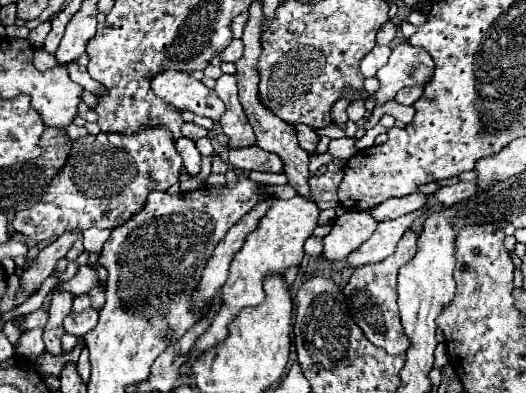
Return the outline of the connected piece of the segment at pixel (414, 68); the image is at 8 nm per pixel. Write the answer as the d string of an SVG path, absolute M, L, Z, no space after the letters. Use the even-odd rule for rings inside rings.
M402 40L390 54L384 68L378 70L380 90L376 92L376 104L394 100L398 90L406 86L424 84L434 74L434 60L424 48L414 48Z

